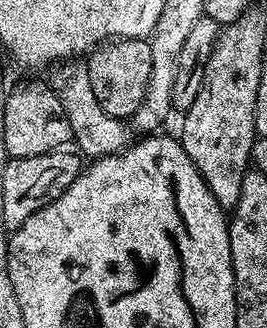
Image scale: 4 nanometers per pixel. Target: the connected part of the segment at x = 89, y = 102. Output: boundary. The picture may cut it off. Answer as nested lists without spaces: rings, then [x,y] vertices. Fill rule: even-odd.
[[[63,61],[55,65],[49,74],[48,85],[54,89],[56,96],[60,96],[60,104],[64,104],[64,114],[68,116],[73,145],[87,159],[93,160],[102,158],[106,154],[118,154],[131,145],[131,127],[121,118],[108,116],[108,112],[104,112],[104,108],[100,108],[100,104],[96,101],[92,84],[88,80],[88,68],[85,61]]]

